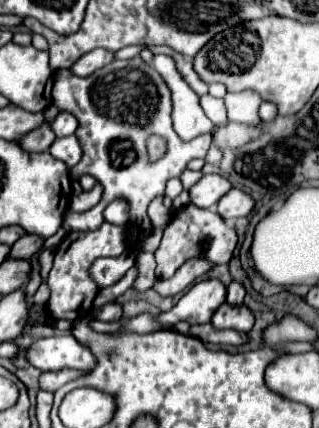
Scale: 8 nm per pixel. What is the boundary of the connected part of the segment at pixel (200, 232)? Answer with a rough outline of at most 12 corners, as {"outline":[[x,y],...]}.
{"outline":[[189,204],[173,214],[154,253],[155,276],[187,258],[227,264],[237,230],[215,210]]}

